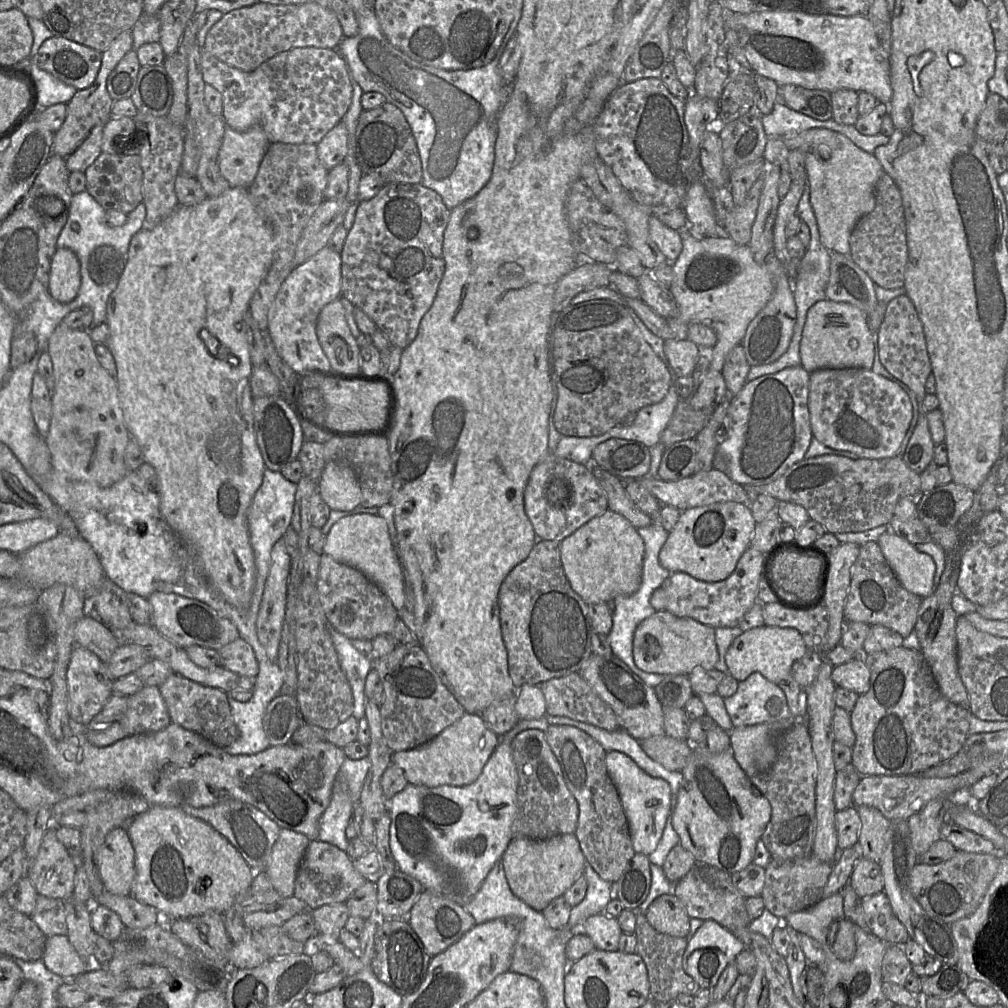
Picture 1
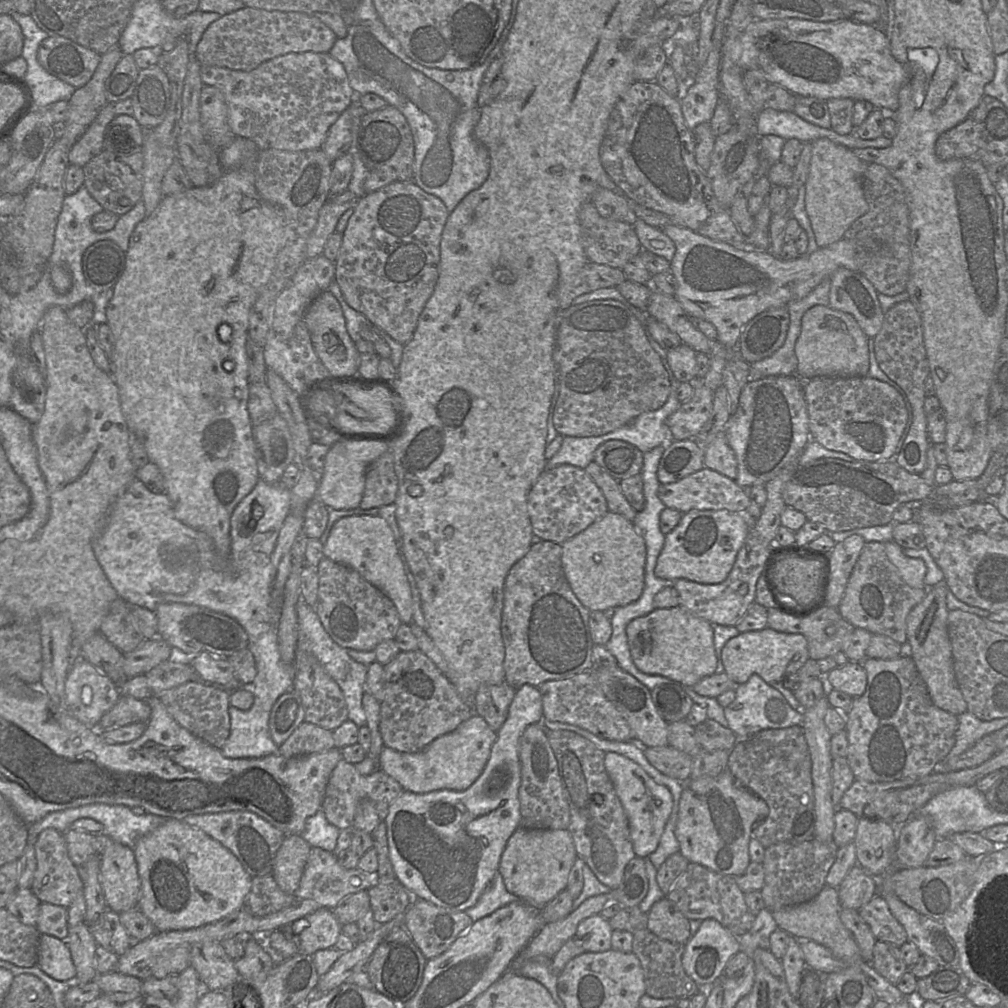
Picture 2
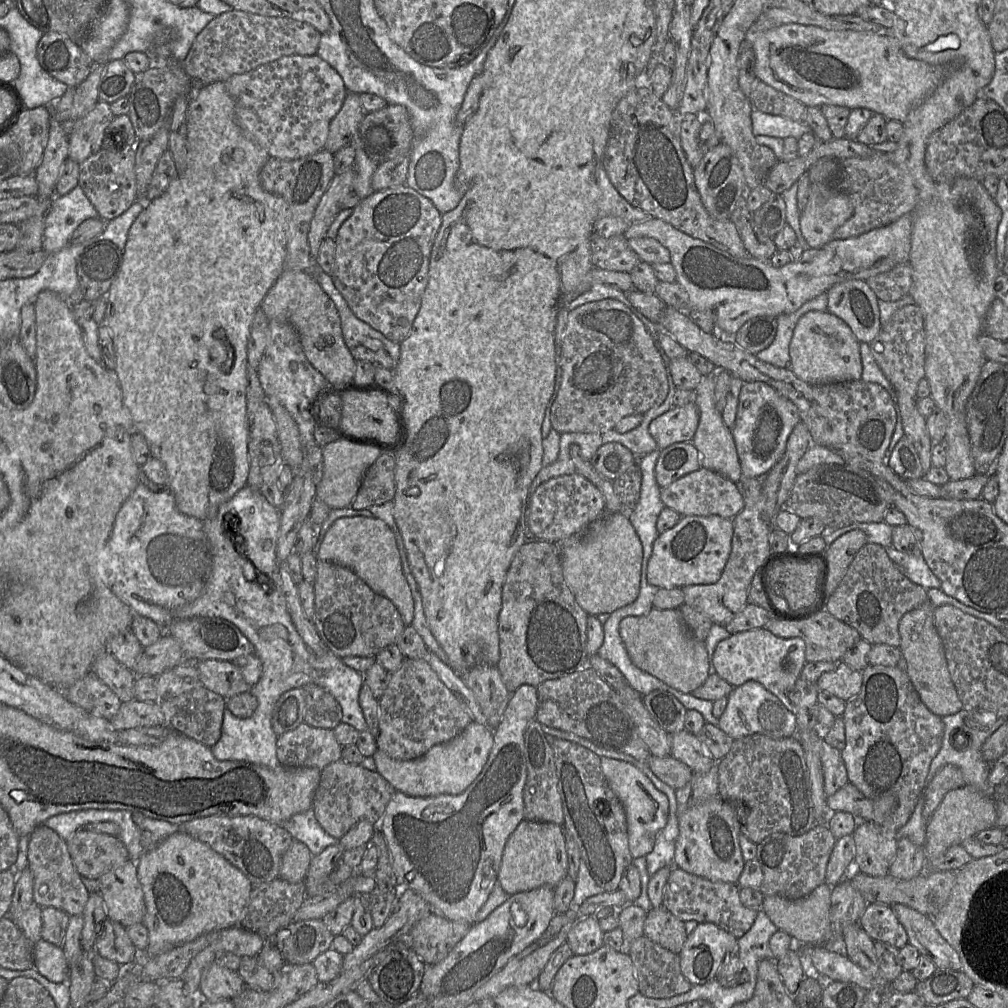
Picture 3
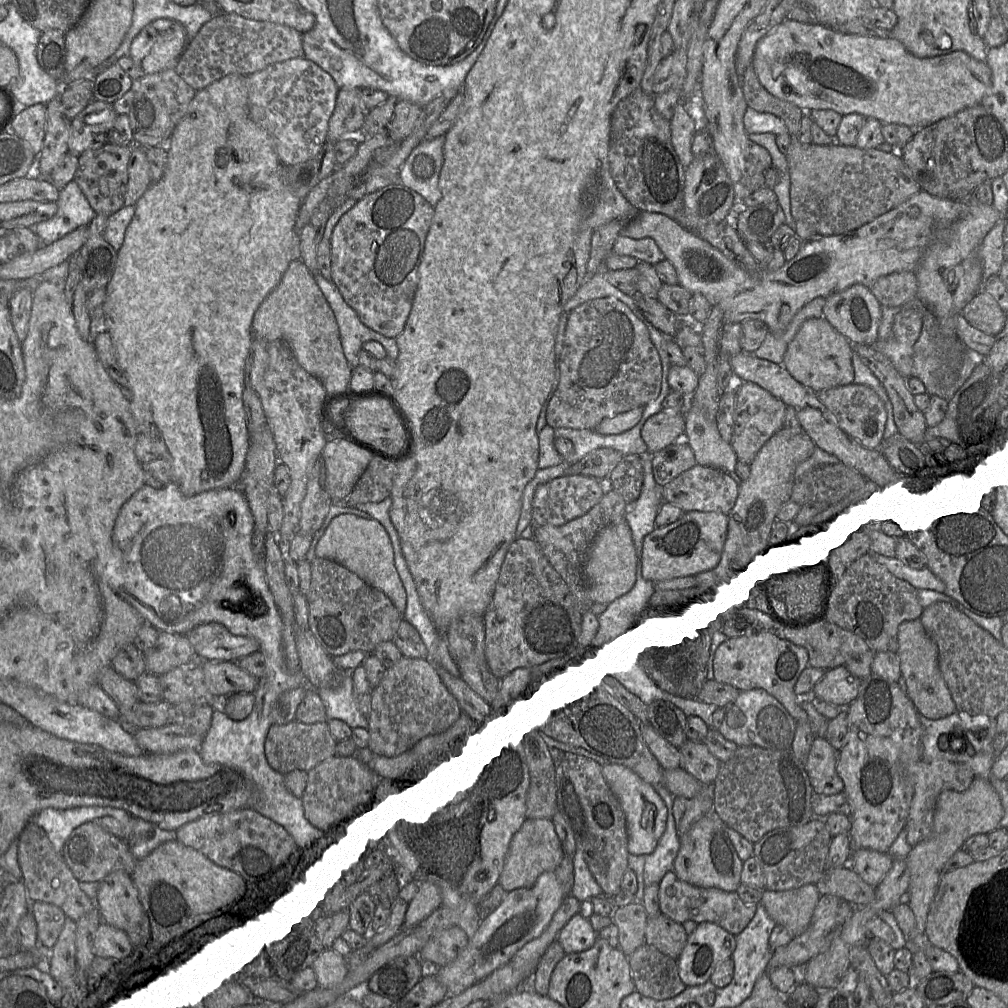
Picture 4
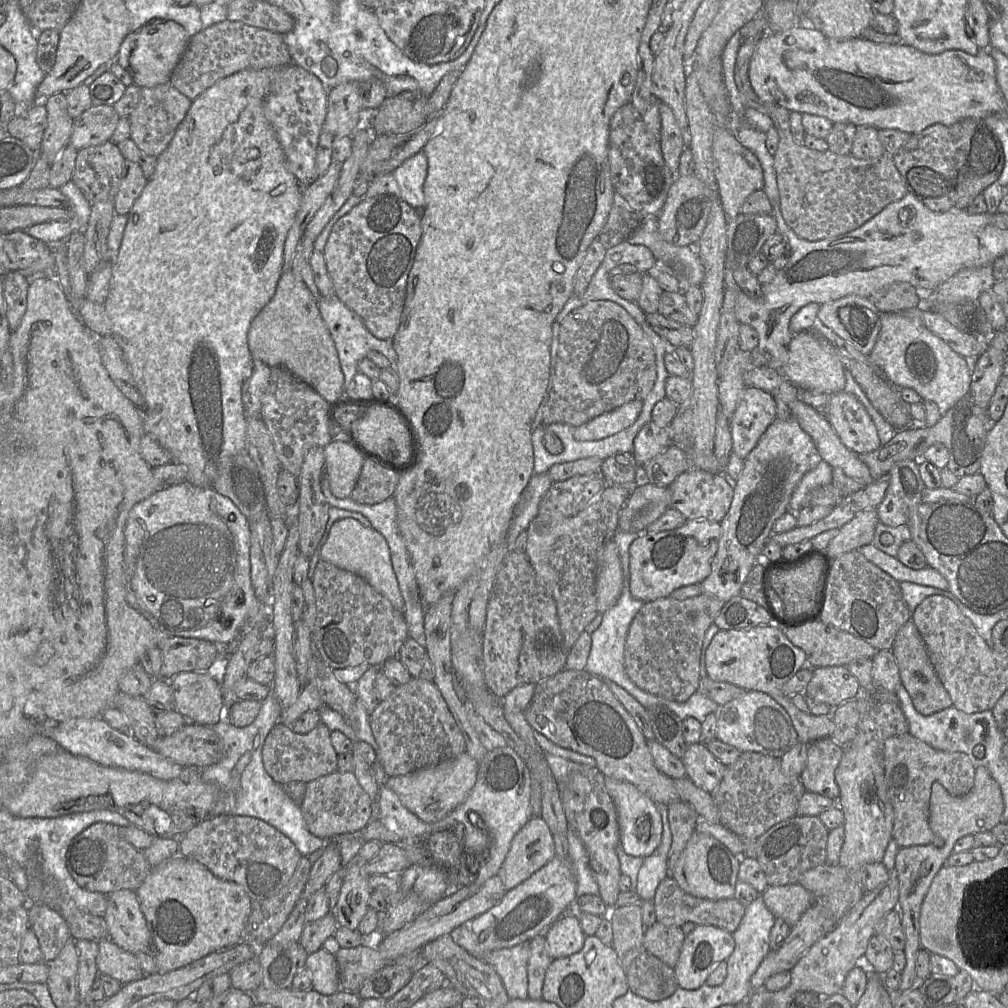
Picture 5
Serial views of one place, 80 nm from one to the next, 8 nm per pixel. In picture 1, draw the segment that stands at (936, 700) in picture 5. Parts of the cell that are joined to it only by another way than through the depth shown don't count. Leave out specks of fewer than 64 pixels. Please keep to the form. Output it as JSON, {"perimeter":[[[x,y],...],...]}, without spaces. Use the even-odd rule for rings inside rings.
{"perimeter":[[[961,542],[945,556],[945,568],[939,584],[933,593],[922,599],[914,632],[917,634],[920,651],[930,667],[941,694],[950,702],[969,710],[969,696],[958,673],[956,620],[958,615],[952,609],[952,596],[957,590],[961,566]]]}

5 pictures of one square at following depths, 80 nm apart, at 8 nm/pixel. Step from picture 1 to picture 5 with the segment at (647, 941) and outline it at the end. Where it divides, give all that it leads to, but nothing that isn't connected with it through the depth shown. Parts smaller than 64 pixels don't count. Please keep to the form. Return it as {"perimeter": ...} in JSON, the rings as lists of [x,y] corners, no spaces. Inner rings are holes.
{"perimeter":[[[643,950],[626,970],[629,990],[649,1001],[670,997],[678,988],[674,968]]]}

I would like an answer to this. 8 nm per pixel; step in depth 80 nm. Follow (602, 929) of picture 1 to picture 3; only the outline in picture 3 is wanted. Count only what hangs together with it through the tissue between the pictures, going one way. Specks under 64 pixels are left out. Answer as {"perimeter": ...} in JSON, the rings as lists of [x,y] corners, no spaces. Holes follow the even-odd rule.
{"perimeter":[[[591,916],[573,926],[568,933],[566,943],[574,955],[587,955],[604,945],[603,935],[599,920]]]}

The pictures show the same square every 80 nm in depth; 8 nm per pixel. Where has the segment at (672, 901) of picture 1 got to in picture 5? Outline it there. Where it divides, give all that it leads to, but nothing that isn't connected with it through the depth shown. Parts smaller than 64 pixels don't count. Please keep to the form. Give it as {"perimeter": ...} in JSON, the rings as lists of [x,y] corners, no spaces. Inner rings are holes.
{"perimeter":[[[655,922],[646,928],[643,947],[671,968],[676,966],[685,939],[681,927]]]}

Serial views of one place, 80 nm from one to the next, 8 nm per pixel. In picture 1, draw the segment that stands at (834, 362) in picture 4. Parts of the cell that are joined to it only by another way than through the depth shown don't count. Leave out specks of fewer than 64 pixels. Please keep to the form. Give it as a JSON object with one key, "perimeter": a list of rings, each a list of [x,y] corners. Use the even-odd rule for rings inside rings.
{"perimeter":[[[825,299],[815,303],[808,310],[800,341],[801,366],[809,373],[822,368],[860,368],[871,370],[874,359],[873,331],[867,324],[867,314],[858,307],[846,302]]]}

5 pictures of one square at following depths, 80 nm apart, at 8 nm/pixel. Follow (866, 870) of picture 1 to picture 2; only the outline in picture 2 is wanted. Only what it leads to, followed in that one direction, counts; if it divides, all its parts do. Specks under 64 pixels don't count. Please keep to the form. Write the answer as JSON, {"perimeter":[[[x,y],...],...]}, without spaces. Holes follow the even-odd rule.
{"perimeter":[[[858,865],[853,867],[838,887],[841,907],[860,910],[877,895],[878,878]]]}

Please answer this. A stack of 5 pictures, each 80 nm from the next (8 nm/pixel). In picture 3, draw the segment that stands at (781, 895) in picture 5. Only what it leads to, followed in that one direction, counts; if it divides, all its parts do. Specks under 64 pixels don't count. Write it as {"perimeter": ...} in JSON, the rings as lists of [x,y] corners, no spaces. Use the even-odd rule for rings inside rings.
{"perimeter":[[[823,883],[809,895],[790,900],[776,895],[764,896],[761,908],[771,922],[799,945],[826,945],[831,937],[830,906],[832,886]]]}

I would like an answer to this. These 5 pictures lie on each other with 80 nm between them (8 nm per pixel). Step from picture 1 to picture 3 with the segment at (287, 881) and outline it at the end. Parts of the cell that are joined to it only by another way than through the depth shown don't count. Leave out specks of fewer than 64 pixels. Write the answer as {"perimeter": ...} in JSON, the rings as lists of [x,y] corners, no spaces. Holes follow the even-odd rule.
{"perimeter":[[[294,840],[282,857],[279,877],[290,883],[305,882],[312,858],[308,847]]]}

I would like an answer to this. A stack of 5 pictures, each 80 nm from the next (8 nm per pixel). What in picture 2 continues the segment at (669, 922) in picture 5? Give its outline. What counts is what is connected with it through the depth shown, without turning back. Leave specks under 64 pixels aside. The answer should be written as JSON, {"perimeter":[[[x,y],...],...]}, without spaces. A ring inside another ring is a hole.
{"perimeter":[[[689,863],[685,871],[673,882],[665,897],[673,902],[688,920],[716,920],[735,937],[745,934],[752,927],[756,917],[747,908],[744,892],[733,877],[696,863]]]}

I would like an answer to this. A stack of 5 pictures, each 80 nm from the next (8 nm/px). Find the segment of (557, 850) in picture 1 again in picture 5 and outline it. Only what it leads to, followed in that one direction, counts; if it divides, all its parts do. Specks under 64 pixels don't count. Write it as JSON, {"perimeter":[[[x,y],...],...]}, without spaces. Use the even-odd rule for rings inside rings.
{"perimeter":[[[531,817],[514,836],[498,875],[509,891],[555,856],[553,833],[548,824],[541,817]]]}

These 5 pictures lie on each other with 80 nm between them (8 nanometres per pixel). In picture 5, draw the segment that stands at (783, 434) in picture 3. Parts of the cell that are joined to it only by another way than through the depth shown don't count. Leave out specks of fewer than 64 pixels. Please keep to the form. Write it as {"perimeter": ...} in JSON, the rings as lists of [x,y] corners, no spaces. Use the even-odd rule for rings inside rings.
{"perimeter":[[[746,386],[730,420],[732,453],[744,460],[776,419],[774,397],[760,388]]]}

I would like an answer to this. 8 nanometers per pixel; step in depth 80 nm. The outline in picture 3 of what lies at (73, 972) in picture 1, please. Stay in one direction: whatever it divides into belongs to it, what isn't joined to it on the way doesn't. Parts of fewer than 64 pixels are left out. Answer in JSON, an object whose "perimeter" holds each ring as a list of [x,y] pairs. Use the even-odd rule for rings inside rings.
{"perimeter":[[[40,939],[34,944],[33,957],[33,967],[42,976],[55,983],[68,982],[70,966],[62,946]]]}

